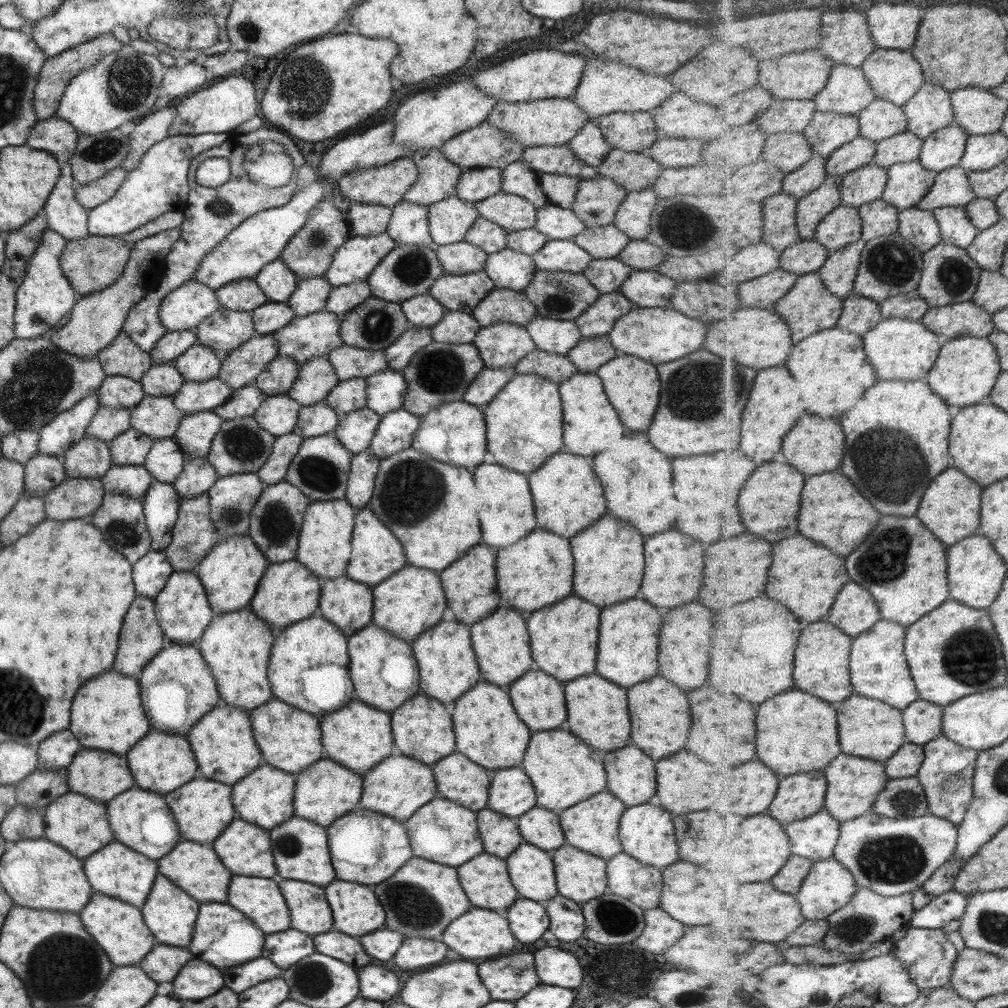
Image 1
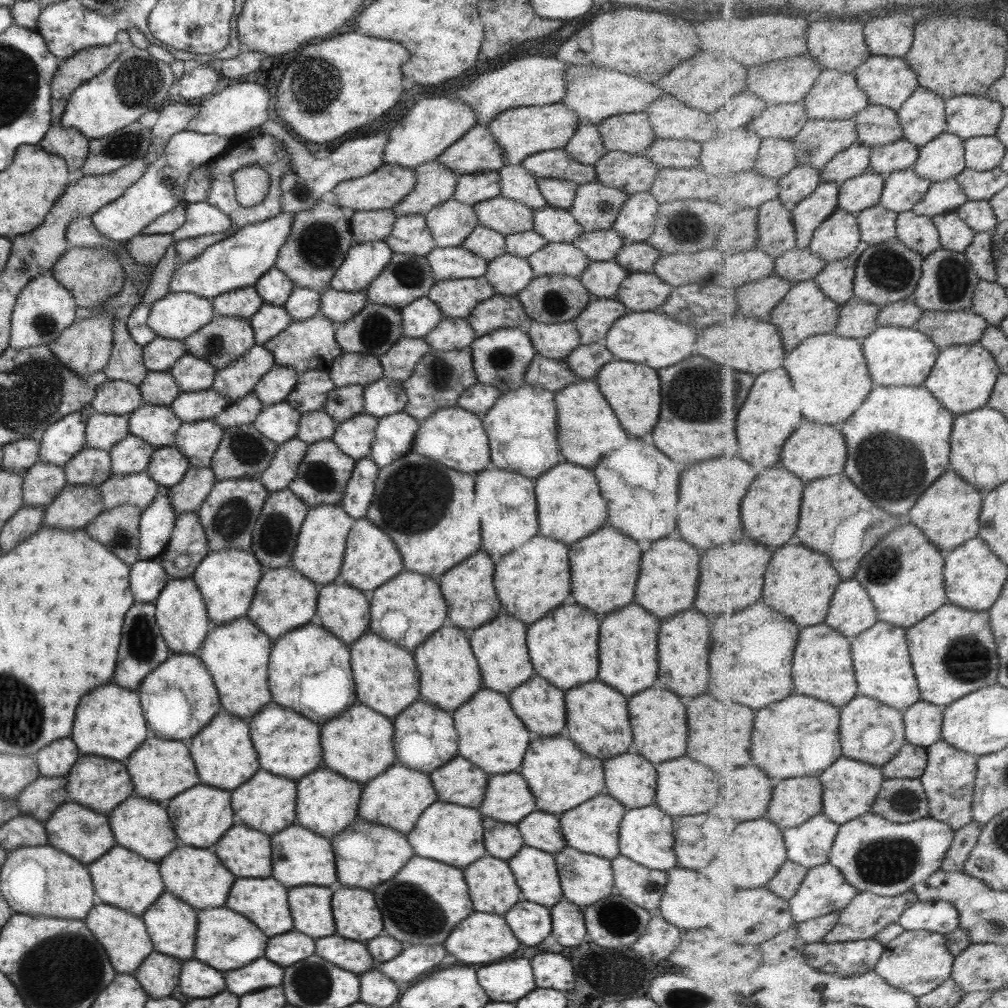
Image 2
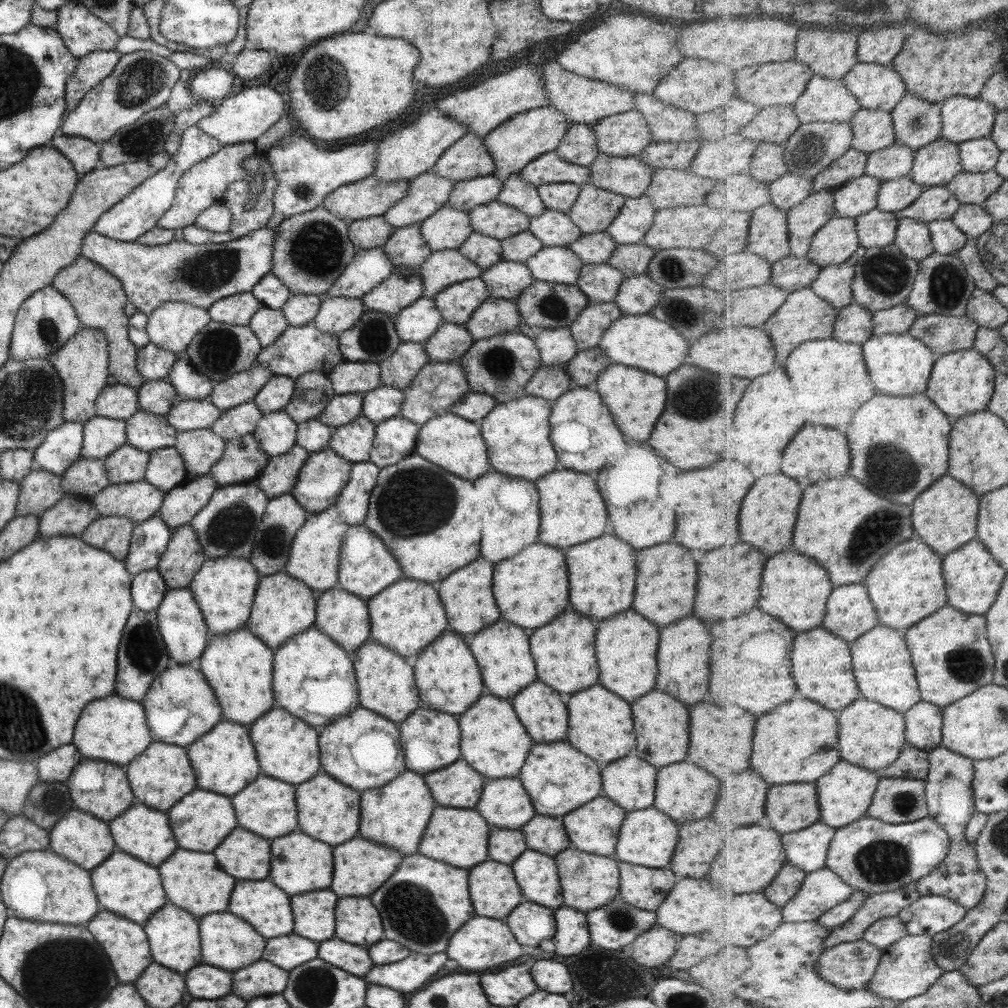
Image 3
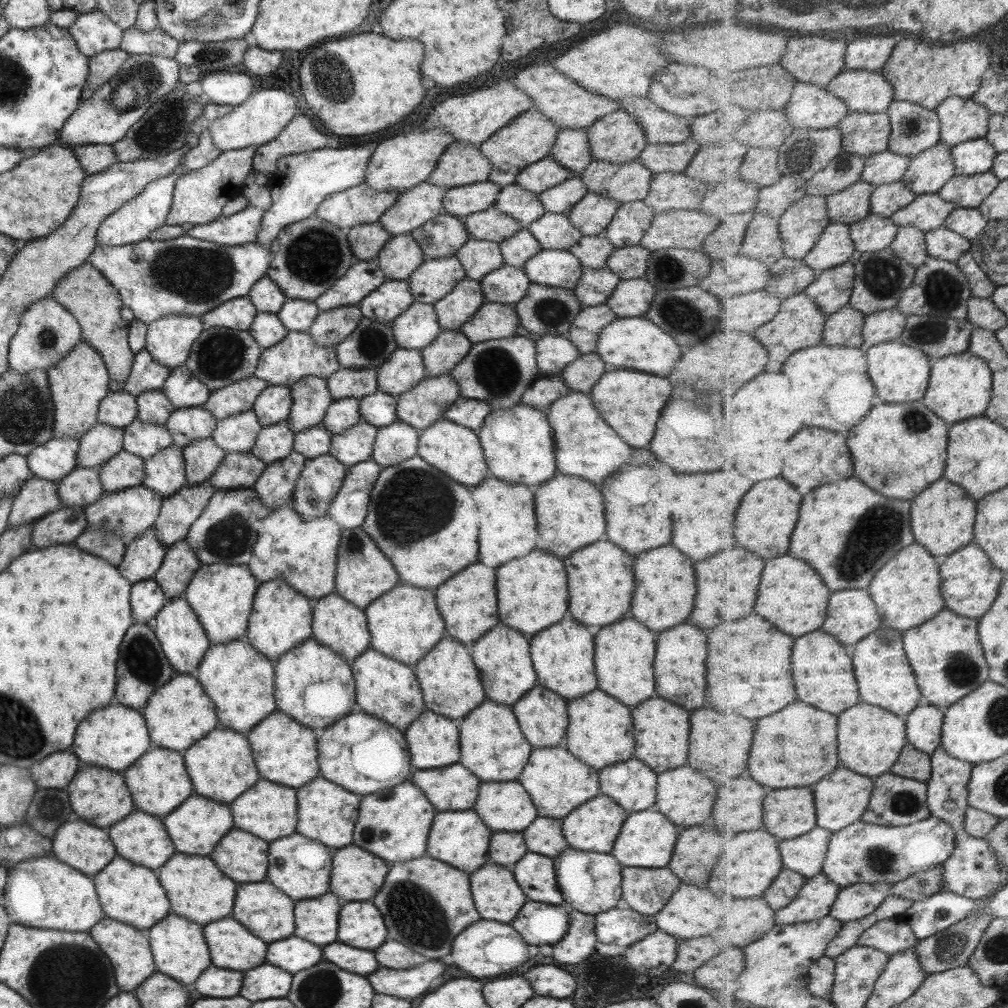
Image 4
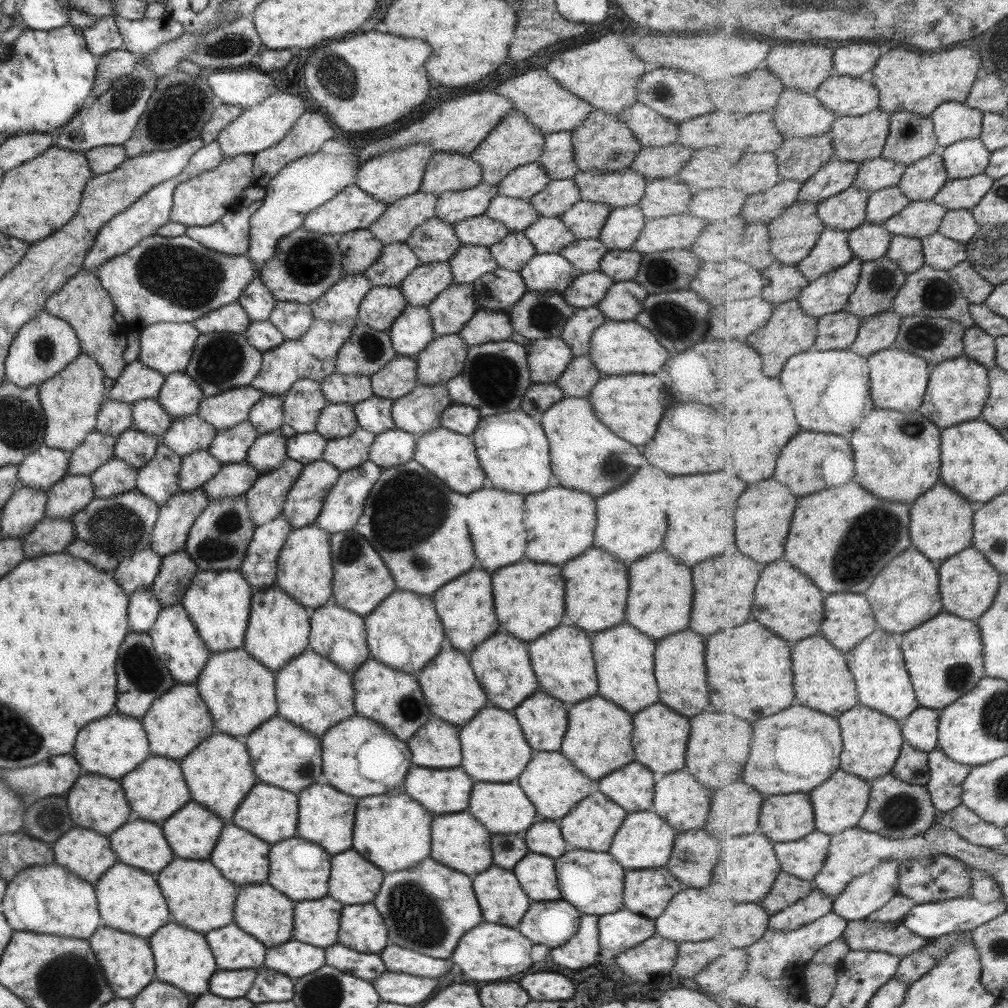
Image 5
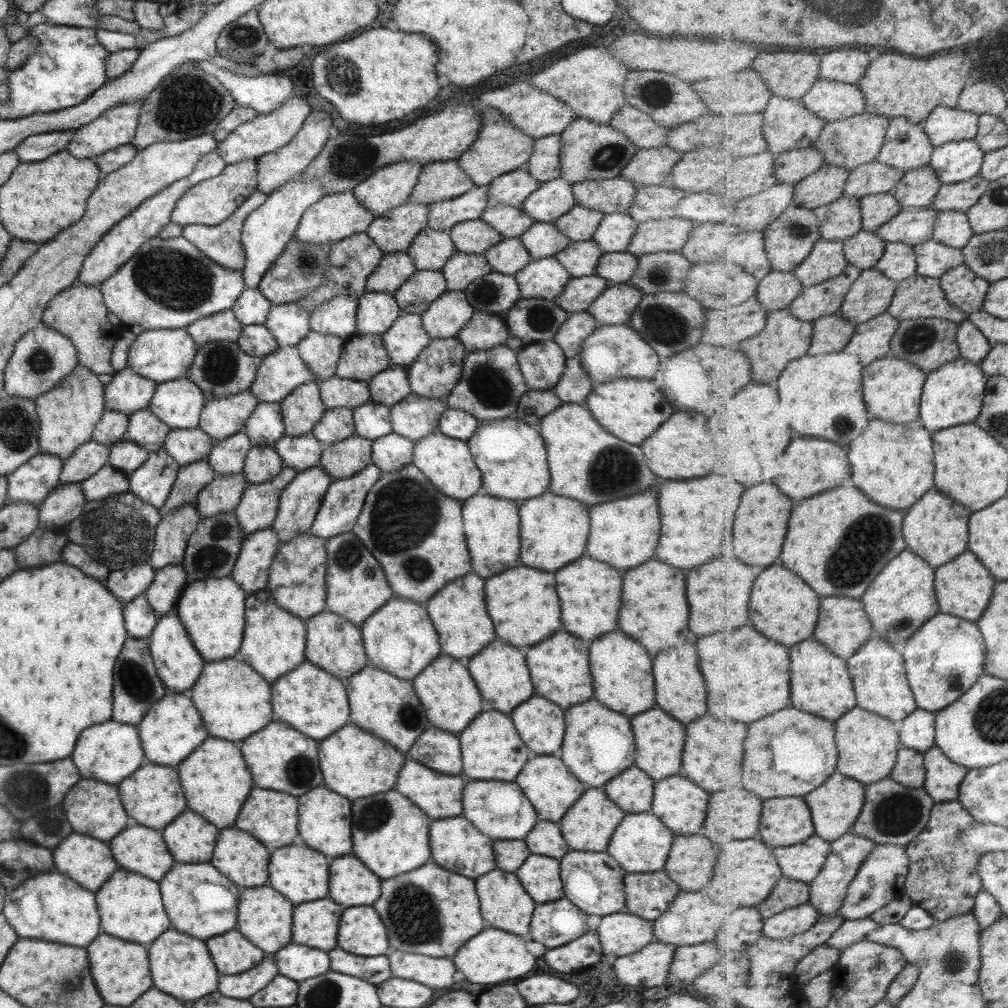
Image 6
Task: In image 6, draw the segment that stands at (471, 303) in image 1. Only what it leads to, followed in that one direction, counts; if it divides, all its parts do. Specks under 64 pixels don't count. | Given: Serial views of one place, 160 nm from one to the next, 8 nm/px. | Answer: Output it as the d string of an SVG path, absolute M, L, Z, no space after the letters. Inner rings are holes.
M446 291L420 314L420 321L430 339L456 338L457 331L465 326L473 313L464 291Z

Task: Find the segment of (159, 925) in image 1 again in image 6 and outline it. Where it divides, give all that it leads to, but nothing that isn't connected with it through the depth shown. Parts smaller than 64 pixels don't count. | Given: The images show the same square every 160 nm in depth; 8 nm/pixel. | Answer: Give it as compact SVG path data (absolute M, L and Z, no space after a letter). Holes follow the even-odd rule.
M173 928L167 929L150 946L147 946L152 986L181 1002L197 1000L215 991L217 972L207 952L203 941L189 937Z

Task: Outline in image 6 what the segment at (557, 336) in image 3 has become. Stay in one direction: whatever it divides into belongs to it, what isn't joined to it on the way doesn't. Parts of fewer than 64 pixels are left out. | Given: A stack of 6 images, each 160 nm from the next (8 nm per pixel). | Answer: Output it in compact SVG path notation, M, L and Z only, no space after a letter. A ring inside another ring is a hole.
M552 341L526 343L516 353L516 361L528 390L549 391L561 376L565 355Z

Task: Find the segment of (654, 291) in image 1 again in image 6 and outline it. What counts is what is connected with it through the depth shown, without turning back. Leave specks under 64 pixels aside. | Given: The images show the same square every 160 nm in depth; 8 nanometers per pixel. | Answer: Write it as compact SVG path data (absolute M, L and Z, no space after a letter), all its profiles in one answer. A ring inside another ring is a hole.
M610 284L586 308L598 326L625 325L643 293L631 284Z

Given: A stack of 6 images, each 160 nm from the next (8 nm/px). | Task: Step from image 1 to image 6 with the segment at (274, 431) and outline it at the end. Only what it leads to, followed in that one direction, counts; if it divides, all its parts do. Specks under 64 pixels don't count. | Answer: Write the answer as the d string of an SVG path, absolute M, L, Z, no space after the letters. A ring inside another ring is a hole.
M255 446L245 456L242 475L248 484L263 484L275 478L284 468L272 446Z

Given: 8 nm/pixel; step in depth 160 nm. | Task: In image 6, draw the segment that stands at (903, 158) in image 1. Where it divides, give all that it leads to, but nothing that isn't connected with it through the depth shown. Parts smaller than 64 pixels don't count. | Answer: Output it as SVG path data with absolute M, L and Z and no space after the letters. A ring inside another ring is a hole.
M879 161L859 165L850 171L844 194L862 198L885 192L892 193L905 173L905 170Z

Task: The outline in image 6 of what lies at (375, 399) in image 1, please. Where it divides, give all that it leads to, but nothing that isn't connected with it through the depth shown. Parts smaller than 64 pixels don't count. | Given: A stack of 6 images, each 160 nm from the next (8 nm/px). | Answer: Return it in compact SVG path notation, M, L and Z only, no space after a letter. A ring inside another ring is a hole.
M366 403L352 410L355 436L373 441L390 434L390 408L376 403Z

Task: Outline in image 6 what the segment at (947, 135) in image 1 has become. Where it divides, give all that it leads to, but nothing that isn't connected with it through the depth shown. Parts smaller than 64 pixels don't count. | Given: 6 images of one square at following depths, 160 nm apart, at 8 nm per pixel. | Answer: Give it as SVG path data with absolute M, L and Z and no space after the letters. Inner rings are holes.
M929 164L906 171L893 194L902 208L929 209L943 185L940 175Z

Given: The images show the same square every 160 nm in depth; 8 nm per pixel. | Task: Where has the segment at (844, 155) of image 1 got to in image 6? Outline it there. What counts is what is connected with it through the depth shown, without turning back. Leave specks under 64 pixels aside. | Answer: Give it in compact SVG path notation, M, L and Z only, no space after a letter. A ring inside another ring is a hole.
M833 164L823 165L817 172L811 173L807 178L794 185L795 196L793 204L798 207L807 207L815 210L839 200L844 195L850 171L850 169L841 168Z

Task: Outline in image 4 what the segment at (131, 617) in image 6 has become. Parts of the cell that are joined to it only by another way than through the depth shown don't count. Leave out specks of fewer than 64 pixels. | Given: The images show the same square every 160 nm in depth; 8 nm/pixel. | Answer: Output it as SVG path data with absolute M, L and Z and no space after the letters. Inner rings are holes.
M152 578L131 585L130 613L137 624L151 624L154 616L166 601L161 587Z

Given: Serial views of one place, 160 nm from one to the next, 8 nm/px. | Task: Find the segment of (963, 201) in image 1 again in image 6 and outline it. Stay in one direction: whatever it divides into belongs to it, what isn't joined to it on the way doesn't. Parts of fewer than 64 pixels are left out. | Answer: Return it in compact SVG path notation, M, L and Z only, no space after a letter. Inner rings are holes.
M903 208L891 221L876 230L876 235L889 242L905 242L920 245L933 239L936 218L939 212L929 209Z

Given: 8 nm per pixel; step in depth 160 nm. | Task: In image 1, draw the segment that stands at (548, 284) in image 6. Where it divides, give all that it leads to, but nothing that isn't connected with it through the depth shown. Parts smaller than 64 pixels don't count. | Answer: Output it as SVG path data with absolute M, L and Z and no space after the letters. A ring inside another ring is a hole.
M549 239L531 256L537 271L559 271L582 274L592 259L573 240Z

